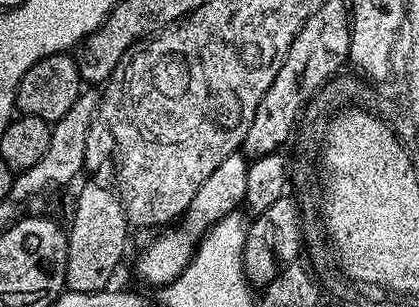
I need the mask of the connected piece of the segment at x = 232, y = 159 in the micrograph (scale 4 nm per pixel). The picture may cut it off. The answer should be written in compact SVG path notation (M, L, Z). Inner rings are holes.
M235 153L224 157L224 161L220 161L220 165L216 165L216 169L212 169L212 174L208 177L208 181L204 181L204 185L200 185L200 189L196 189L196 197L192 197L190 208L187 209L185 215L181 216L180 224L182 228L179 231L170 231L174 229L162 229L157 232L158 235L142 252L138 255L138 264L135 265L134 271L146 283L151 283L155 289L161 289L167 283L171 283L180 275L182 270L190 263L191 256L194 255L196 244L201 240L202 236L209 231L213 223L218 223L225 215L237 212L238 206L243 206L246 198L246 189L248 187L248 160L245 155Z

